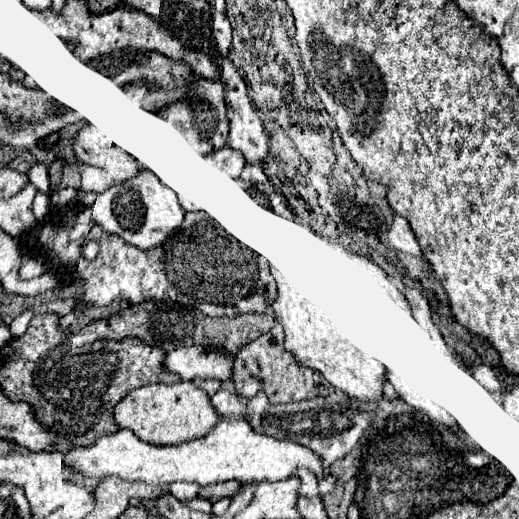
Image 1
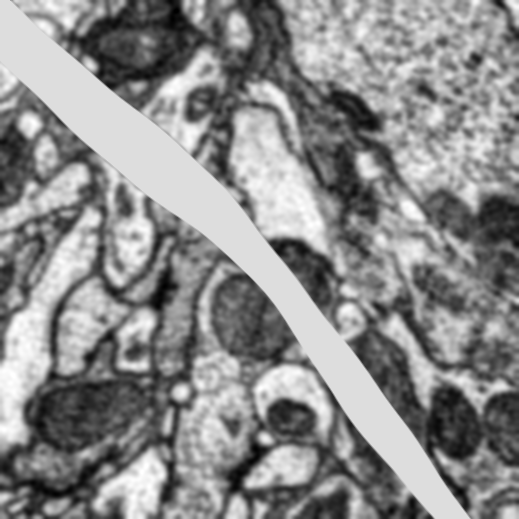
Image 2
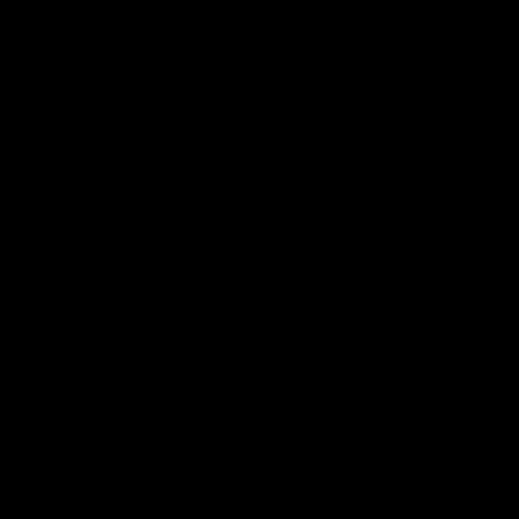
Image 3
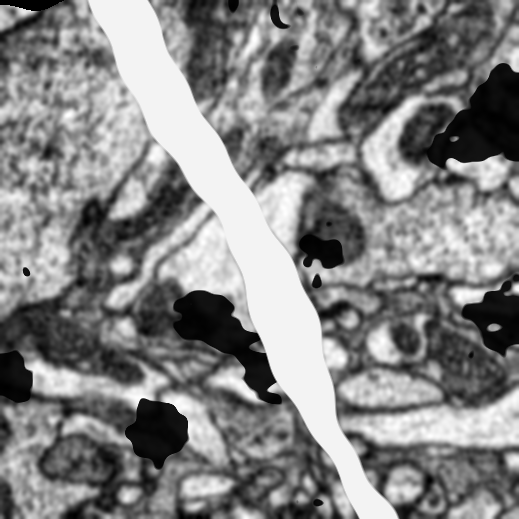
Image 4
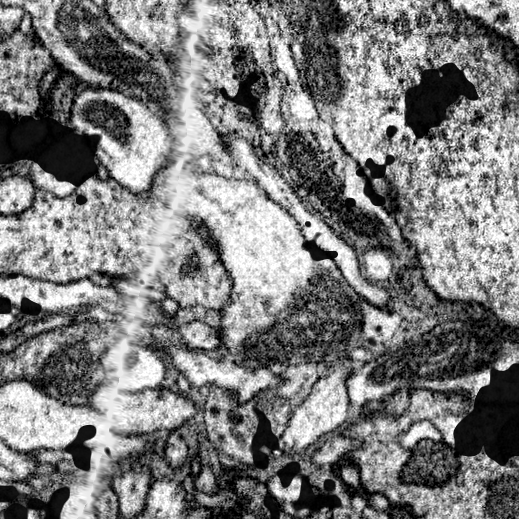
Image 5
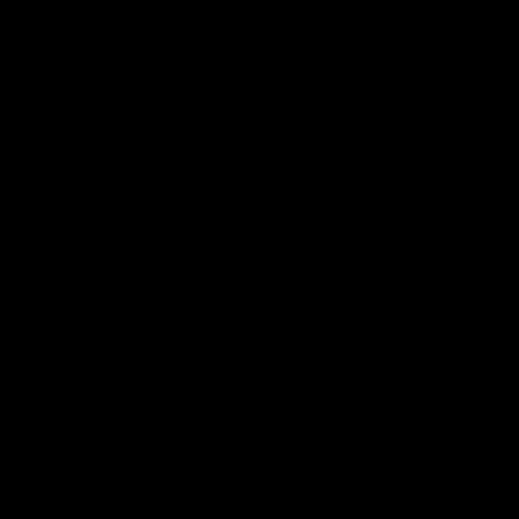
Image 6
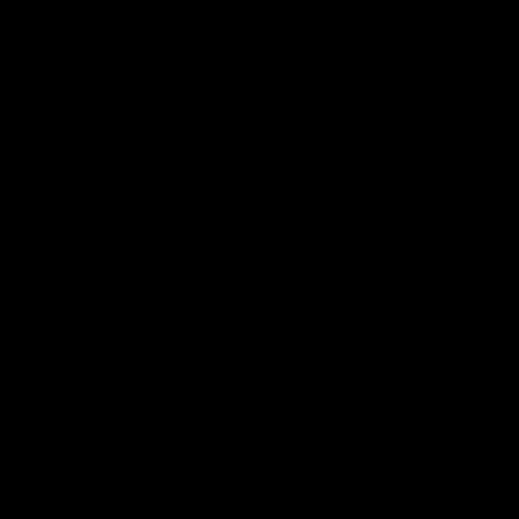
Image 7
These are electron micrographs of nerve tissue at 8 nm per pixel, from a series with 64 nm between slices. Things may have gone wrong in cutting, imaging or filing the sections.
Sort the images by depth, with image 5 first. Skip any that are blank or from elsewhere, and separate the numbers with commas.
5, 4, 2, 1

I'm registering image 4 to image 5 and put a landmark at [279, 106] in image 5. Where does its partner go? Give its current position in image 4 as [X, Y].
[254, 87]

